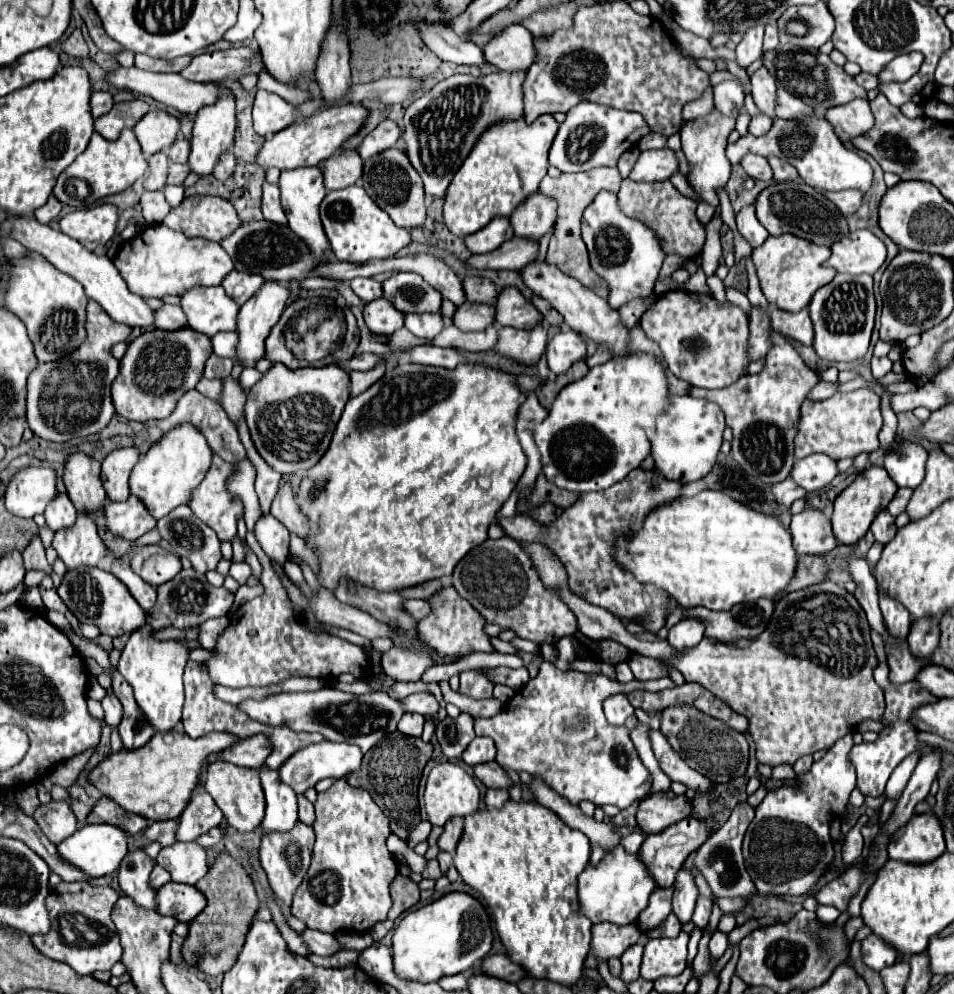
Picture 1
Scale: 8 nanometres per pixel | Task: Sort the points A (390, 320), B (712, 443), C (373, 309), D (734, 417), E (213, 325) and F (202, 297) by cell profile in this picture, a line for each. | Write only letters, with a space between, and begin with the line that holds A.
A C
B
D
E F

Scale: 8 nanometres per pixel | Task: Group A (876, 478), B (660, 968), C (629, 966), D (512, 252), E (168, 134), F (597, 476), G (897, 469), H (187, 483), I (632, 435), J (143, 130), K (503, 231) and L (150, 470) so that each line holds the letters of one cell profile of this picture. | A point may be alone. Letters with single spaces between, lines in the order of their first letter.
A
B
C
D
E J
F I
G
H L
K

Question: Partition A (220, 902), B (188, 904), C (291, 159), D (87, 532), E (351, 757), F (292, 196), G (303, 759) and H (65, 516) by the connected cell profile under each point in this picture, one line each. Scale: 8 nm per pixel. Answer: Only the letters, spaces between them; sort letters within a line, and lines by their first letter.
A
B
C
D
E G
F
H

